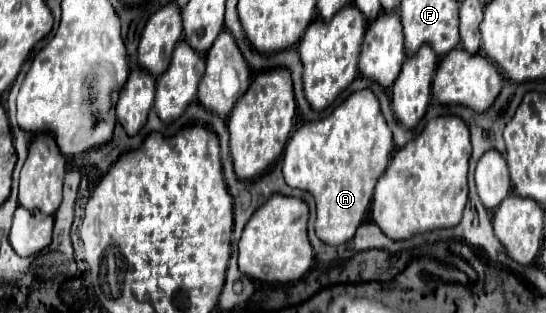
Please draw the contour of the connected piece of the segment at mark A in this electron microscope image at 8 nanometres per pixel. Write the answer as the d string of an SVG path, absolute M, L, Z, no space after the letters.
M370 90L350 94L334 112L316 122L304 122L284 150L284 180L290 188L312 194L316 202L316 236L332 246L346 244L364 222L374 184L394 152L392 132Z

